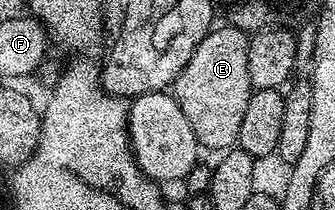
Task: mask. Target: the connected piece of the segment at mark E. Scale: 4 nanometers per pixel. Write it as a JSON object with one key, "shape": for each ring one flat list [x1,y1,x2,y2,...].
{"shape":[[214,26,207,37,199,41,195,53,191,53,191,61,183,65,183,73,179,73,171,88,179,109,183,109,183,117,187,117,187,121,191,121,191,129,195,129,198,144,202,148,210,147,216,153,237,147,243,113,254,93,251,77,247,73,250,36,238,27,224,26]]}

